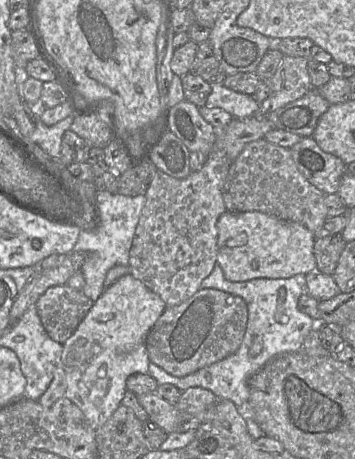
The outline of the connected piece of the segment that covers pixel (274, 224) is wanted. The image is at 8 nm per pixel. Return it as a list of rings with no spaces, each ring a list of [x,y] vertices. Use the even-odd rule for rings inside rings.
[[[225,211],[217,221],[217,263],[226,280],[244,282],[256,278],[280,279],[308,274],[317,268],[315,234],[307,225],[259,211]]]

